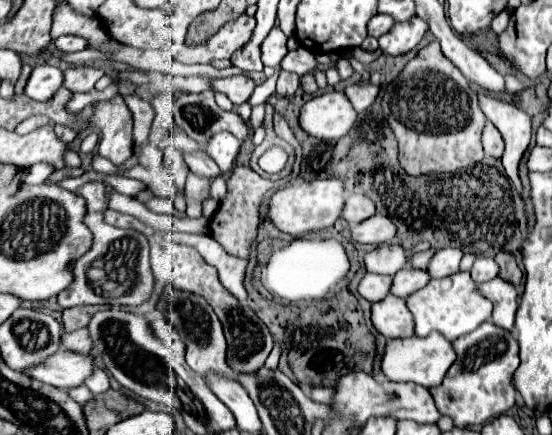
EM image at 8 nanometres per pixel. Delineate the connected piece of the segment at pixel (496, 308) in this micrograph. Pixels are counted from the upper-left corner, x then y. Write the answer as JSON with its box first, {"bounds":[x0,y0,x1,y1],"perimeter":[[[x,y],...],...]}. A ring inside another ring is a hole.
{"bounds":[479,278,517,330],"perimeter":[[[501,278],[479,284],[479,294],[493,302],[493,324],[503,330],[513,330],[515,312],[517,312],[517,290],[513,284],[507,284]]]}

